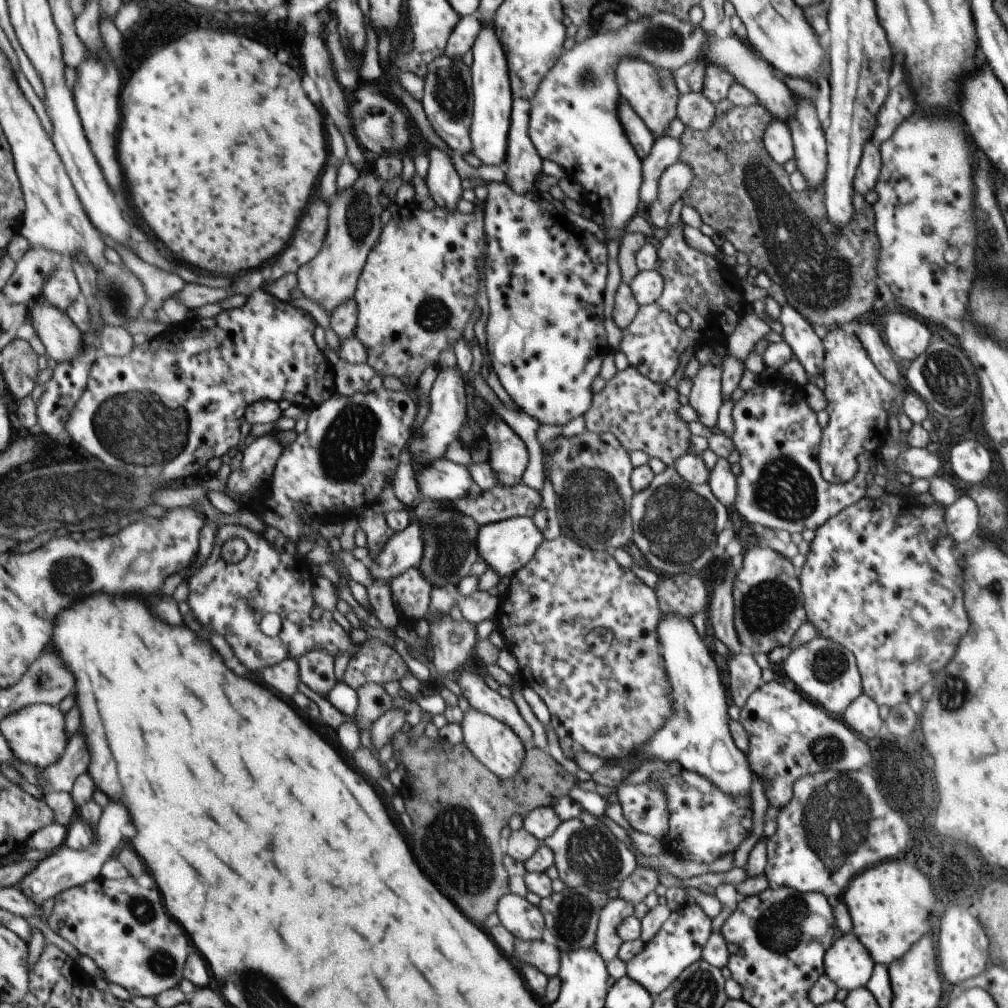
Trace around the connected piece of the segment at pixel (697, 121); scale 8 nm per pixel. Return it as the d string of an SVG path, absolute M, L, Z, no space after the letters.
M699 93L684 94L679 97L678 118L683 126L691 130L702 131L713 124L716 108L707 97Z

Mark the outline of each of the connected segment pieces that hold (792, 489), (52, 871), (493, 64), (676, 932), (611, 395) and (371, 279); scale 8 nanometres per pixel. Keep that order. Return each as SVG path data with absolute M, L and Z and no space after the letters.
M773 380L771 384L759 383L750 390L745 391L742 398L737 402L733 402L731 409L731 418L733 420L733 433L730 436L734 448L739 455L739 461L741 471L736 476L736 497L734 500L734 508L740 515L740 519L743 523L761 524L761 526L770 528L773 531L785 530L789 534L793 532L800 532L809 528L809 530L815 530L818 526L821 526L825 521L834 517L837 513L841 512L846 506L854 505L859 498L865 496L865 474L855 473L855 476L846 483L828 483L826 479L822 477L821 465L818 462L818 446L821 444L821 432L822 428L817 425L817 419L815 419L815 413L806 403L806 394L802 386L793 385L785 381L777 382Z
M111 802L111 804L105 808L99 826L95 827L98 840L94 842L93 846L90 846L84 851L73 851L64 845L63 848L56 851L57 854L54 852L53 856L51 856L51 854L44 855L40 865L36 869L33 869L17 885L28 899L31 899L38 907L41 907L49 898L54 899L59 893L100 878L104 864L111 857L117 855L121 847L119 844L121 844L121 840L123 840L123 828L125 828L129 822L131 822L131 820L129 820L127 810L125 810L121 804Z
M480 25L479 32L472 44L472 64L469 68L472 78L472 117L469 131L471 153L481 164L503 168L507 158L507 138L509 138L509 112L511 112L511 94L507 78L507 61L499 39L491 25Z
M687 901L670 913L642 950L625 963L626 976L634 979L652 996L665 990L690 964L702 958L701 951L708 936L711 919L694 903Z
M628 366L605 381L599 392L593 393L590 408L583 414L584 428L592 433L614 434L627 450L641 450L649 458L659 458L665 466L673 465L685 452L687 438L690 438L685 422L681 422L675 416L677 408L679 408L679 402L677 402L677 394L673 396L673 389L667 388L666 384L651 382L646 375L639 374L636 368Z
M415 202L409 204L405 208L399 209L399 212L396 212L394 216L391 215L390 221L383 227L382 234L378 238L377 244L375 244L373 251L366 258L366 264L363 265L361 276L359 276L357 280L357 288L354 290L354 301L356 302L356 327L354 330L354 335L357 337L357 340L361 342L363 348L366 350L366 363L376 372L376 374L383 379L385 376L395 376L398 378L403 386L406 389L413 388L415 386L415 380L419 378L419 374L429 366L429 364L433 364L433 362L437 363L437 356L439 356L439 352L441 350L447 350L447 348L453 348L453 344L459 340L459 336L461 336L461 330L465 328L465 322L467 322L467 318L469 318L469 314L471 314L471 310L475 308L475 290L477 290L477 265L479 265L479 260L481 260L481 248L483 248L483 217L481 216L481 210L477 204L473 204L474 209L470 214L461 214L459 211L455 210L452 213L450 211L444 211L442 208L435 206L435 208L431 211L422 210Z

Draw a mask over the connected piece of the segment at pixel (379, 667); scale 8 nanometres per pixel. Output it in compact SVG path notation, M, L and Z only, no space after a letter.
M374 638L359 643L357 653L351 659L343 675L343 680L357 690L365 683L385 684L403 678L410 670L404 660L391 647Z

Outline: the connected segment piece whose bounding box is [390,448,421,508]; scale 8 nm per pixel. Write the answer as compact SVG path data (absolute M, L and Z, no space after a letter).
M408 448L401 450L403 454L399 454L399 458L403 458L399 462L397 472L390 480L390 487L393 489L395 498L402 502L406 507L413 507L414 504L421 498L410 465L410 454Z

